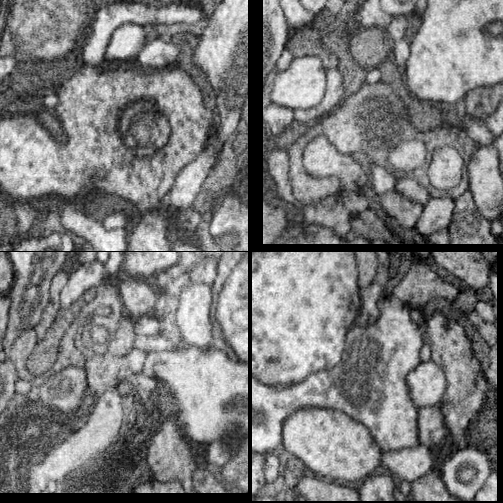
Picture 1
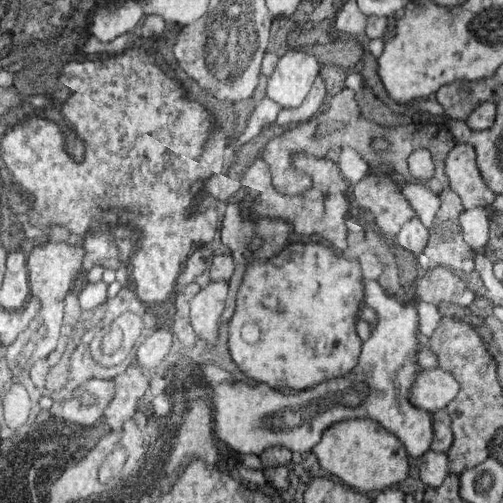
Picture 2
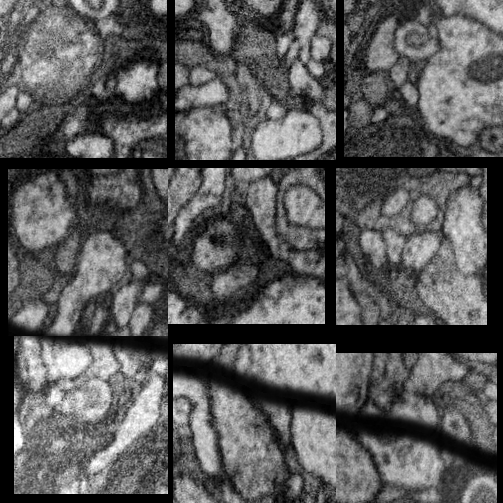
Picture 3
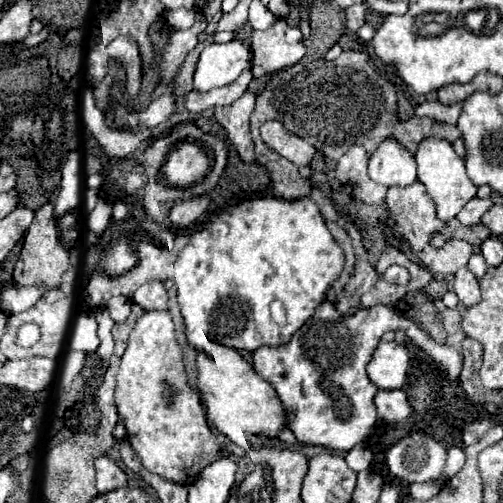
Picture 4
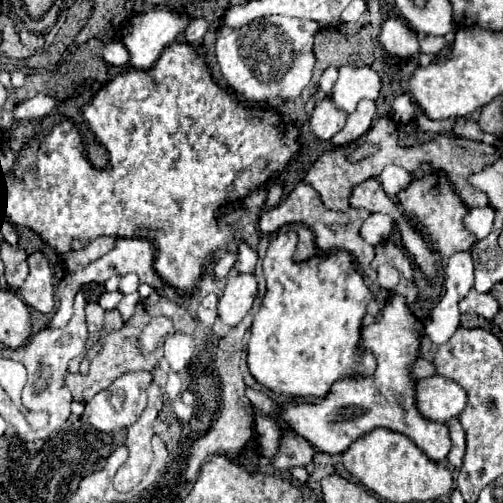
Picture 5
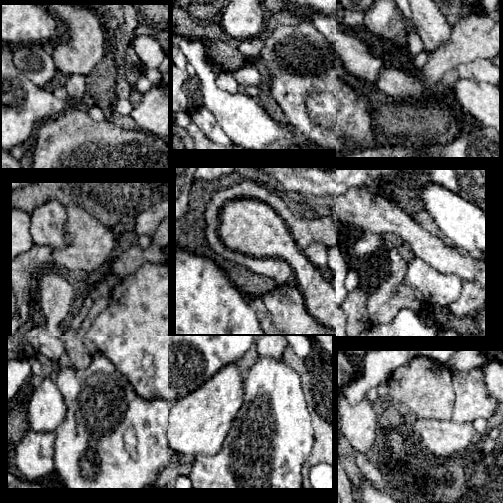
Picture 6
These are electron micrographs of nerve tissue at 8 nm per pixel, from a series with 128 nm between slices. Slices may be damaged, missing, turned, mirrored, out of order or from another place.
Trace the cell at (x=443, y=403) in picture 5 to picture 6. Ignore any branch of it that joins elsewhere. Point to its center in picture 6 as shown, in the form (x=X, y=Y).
(x=45, y=412)

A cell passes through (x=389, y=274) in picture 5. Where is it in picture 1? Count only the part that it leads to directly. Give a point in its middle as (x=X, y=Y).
(x=366, y=261)

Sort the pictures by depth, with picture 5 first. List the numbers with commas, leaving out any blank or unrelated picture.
5, 2, 1, 3, 4, 6

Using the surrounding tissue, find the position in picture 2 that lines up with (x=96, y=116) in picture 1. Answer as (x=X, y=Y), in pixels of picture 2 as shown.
(x=110, y=122)

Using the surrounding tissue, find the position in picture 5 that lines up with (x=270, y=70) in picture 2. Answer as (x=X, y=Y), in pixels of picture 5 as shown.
(x=318, y=89)

